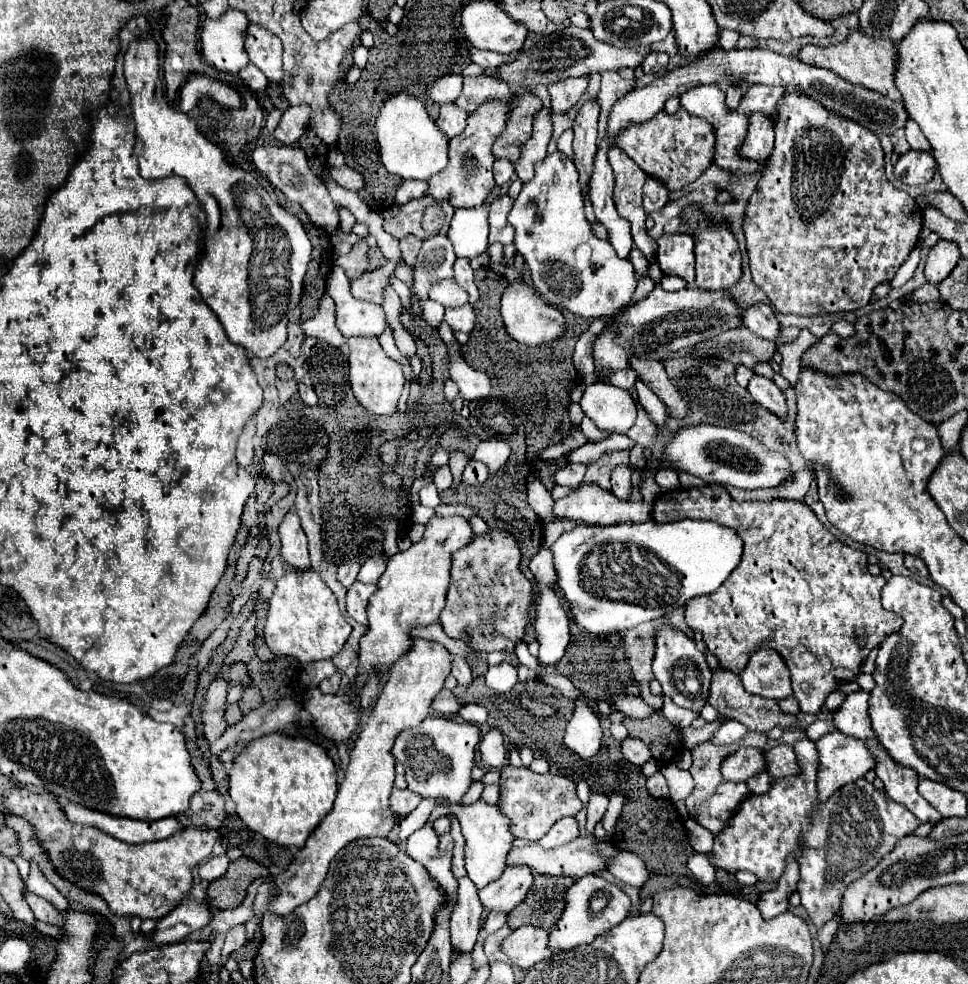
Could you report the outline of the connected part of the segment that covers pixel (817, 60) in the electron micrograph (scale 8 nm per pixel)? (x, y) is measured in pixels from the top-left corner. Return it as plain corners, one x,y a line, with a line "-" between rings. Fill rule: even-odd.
851,30
849,38
845,38
841,44
835,46
815,46
815,44
807,44
797,52
797,58
813,64
813,66
821,66
827,68
831,72
835,72
837,76
841,76
843,80
855,84
855,86
863,86
875,92
881,92
883,96
889,96
891,100
901,100
899,90
893,84
893,64
895,64
895,42
891,40
883,40
883,38
871,38
861,30

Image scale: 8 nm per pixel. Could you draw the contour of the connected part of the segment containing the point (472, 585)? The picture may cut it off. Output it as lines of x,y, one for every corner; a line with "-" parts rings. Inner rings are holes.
489,528
487,534
475,534
473,540
453,554
451,558
451,586
447,592
447,604
441,612
441,626
449,638
457,638
469,644
475,652
509,652
515,654
515,646
523,642
525,630
531,624
529,610
533,606
533,584
521,572
521,550
515,536
505,528

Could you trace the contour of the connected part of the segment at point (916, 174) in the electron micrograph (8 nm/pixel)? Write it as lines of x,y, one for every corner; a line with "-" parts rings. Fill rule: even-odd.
909,150
899,156
893,172
895,172
895,178
899,178
903,184
923,186
933,178
935,164
937,162
929,152

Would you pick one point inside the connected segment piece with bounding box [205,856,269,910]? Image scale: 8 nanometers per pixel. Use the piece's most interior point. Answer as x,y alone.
228,891

